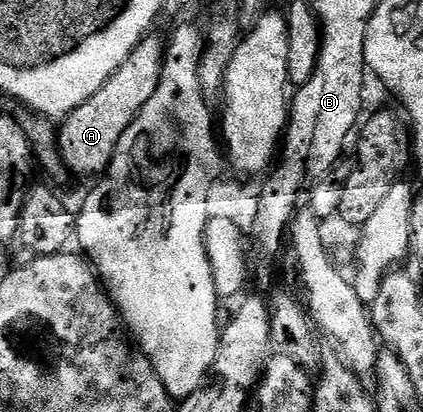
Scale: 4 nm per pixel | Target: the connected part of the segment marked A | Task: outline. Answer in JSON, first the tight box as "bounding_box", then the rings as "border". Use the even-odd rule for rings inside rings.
{"bounding_box":[58,37,166,175],"border":[[[152,37],[143,38],[99,92],[63,119],[64,127],[61,125],[58,130],[58,154],[74,173],[103,175],[118,148],[118,140],[122,140],[138,112],[146,108],[146,100],[154,96],[164,71],[166,46]]]}

